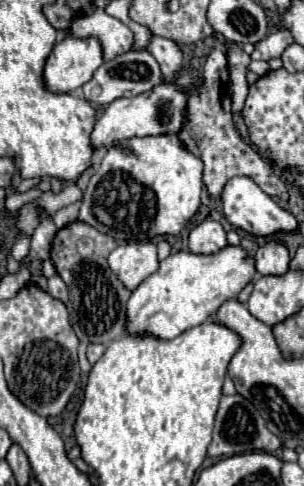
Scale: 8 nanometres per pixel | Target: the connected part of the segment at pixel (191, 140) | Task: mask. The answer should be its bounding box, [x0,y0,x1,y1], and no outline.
[180,48,288,202]

